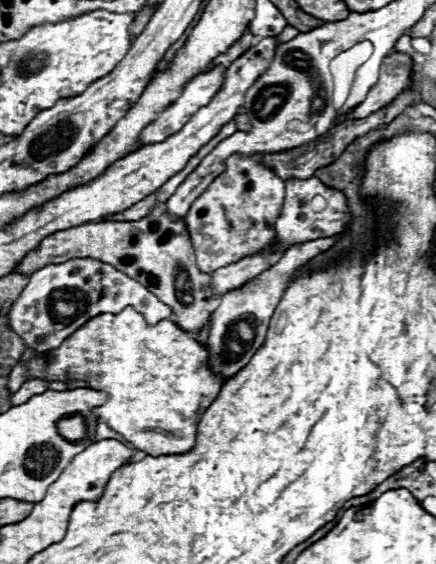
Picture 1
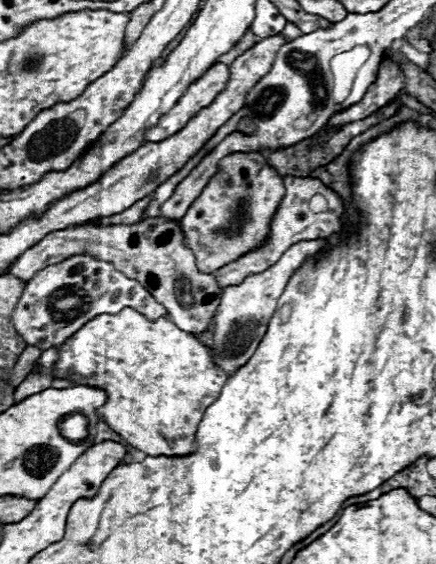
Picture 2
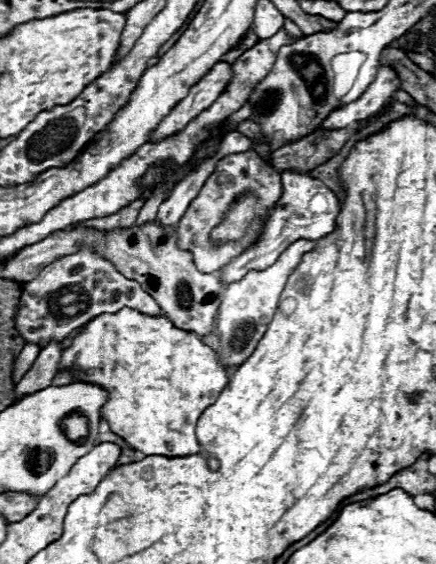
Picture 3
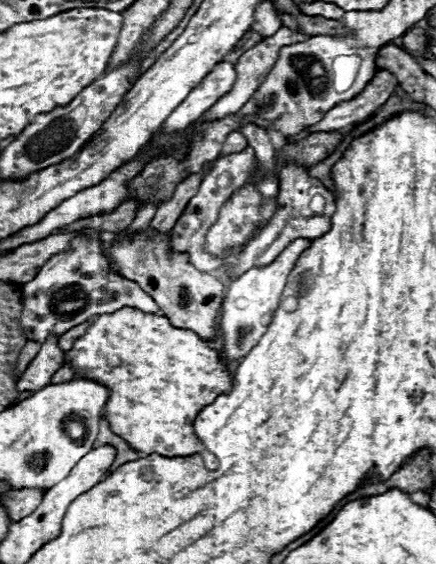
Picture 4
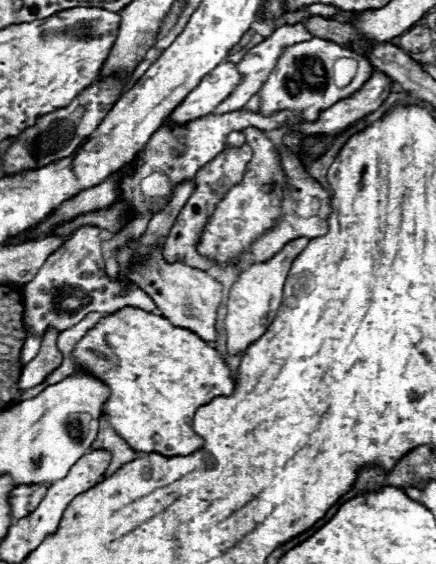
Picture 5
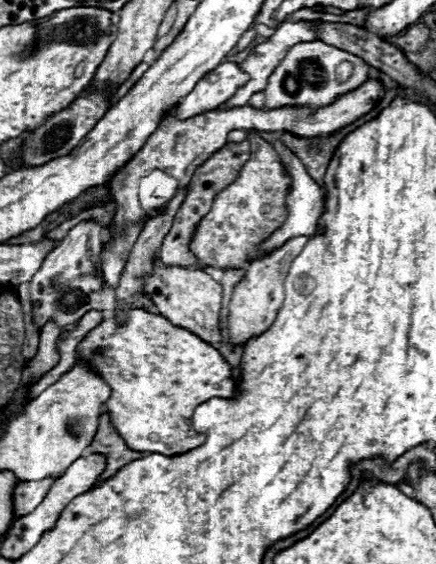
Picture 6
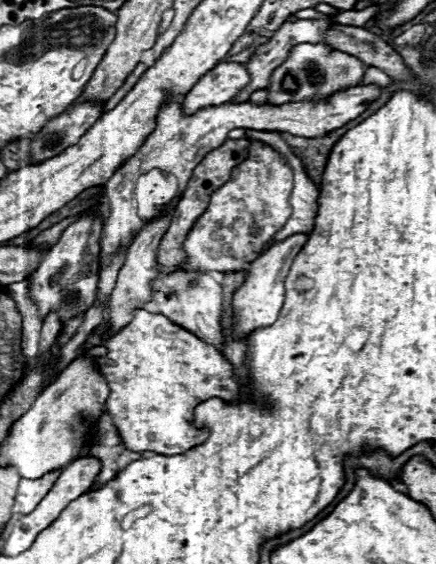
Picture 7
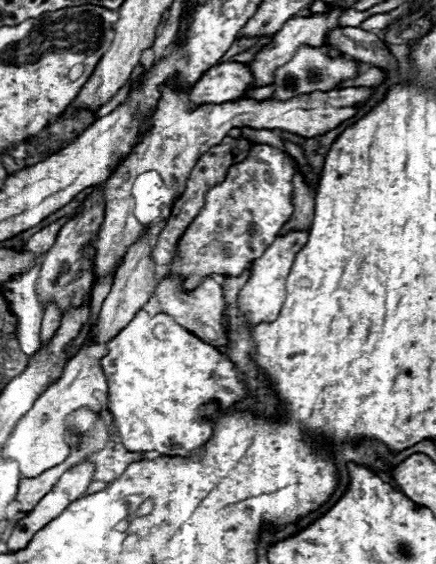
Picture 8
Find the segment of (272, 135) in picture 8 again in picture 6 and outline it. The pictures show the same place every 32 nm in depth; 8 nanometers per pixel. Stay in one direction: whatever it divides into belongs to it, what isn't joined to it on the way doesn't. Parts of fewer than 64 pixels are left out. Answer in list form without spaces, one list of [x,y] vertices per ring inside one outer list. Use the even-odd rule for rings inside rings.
[[[262,132],[262,138],[266,138],[266,140],[270,140],[270,142],[274,144],[276,152],[278,152],[280,158],[282,158],[282,164],[286,166],[286,170],[288,170],[288,174],[290,174],[290,178],[292,178],[292,184],[290,184],[290,190],[288,190],[288,194],[286,194],[286,210],[288,210],[288,216],[286,216],[284,224],[282,224],[278,230],[274,230],[274,232],[256,248],[254,260],[260,260],[260,258],[268,256],[274,248],[282,246],[286,240],[290,240],[290,238],[294,238],[294,236],[308,236],[308,238],[312,238],[312,236],[320,234],[322,230],[320,230],[318,220],[320,220],[320,216],[324,214],[324,196],[326,196],[324,188],[322,188],[320,184],[316,184],[316,182],[308,176],[306,168],[302,166],[302,162],[296,158],[296,154],[294,154],[290,148],[286,148],[282,142],[276,142],[276,140],[274,140],[270,134],[266,134],[266,132]]]

